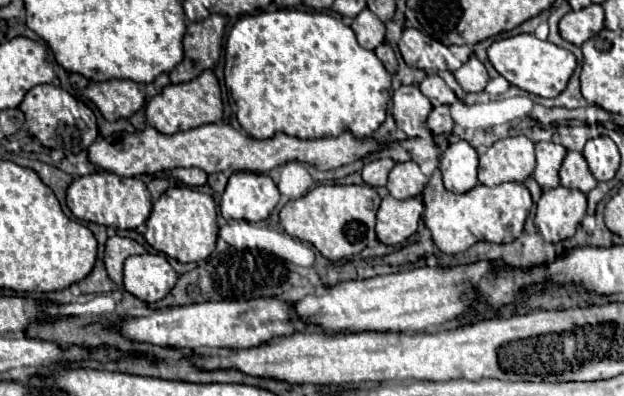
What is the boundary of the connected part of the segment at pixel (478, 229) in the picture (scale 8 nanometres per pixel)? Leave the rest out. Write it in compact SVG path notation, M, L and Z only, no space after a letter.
M436 168L430 176L430 182L424 188L424 224L430 228L434 244L444 254L466 252L476 242L514 242L522 230L526 216L534 202L528 188L522 182L504 182L494 188L476 184L464 194L448 192L442 184L440 170Z

